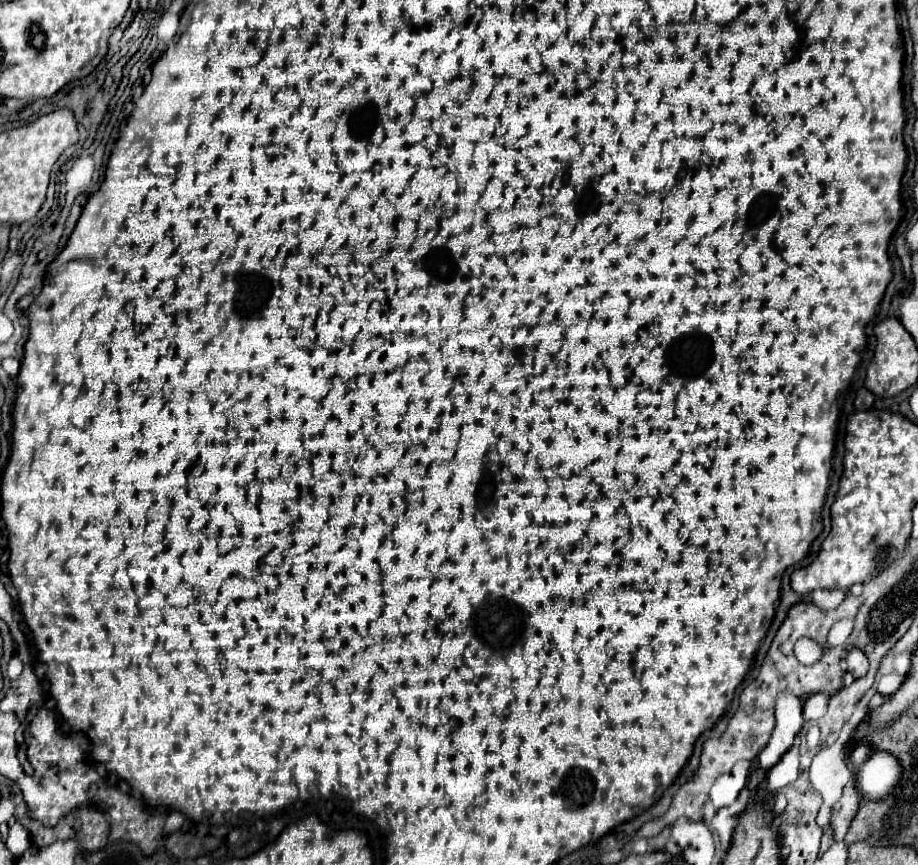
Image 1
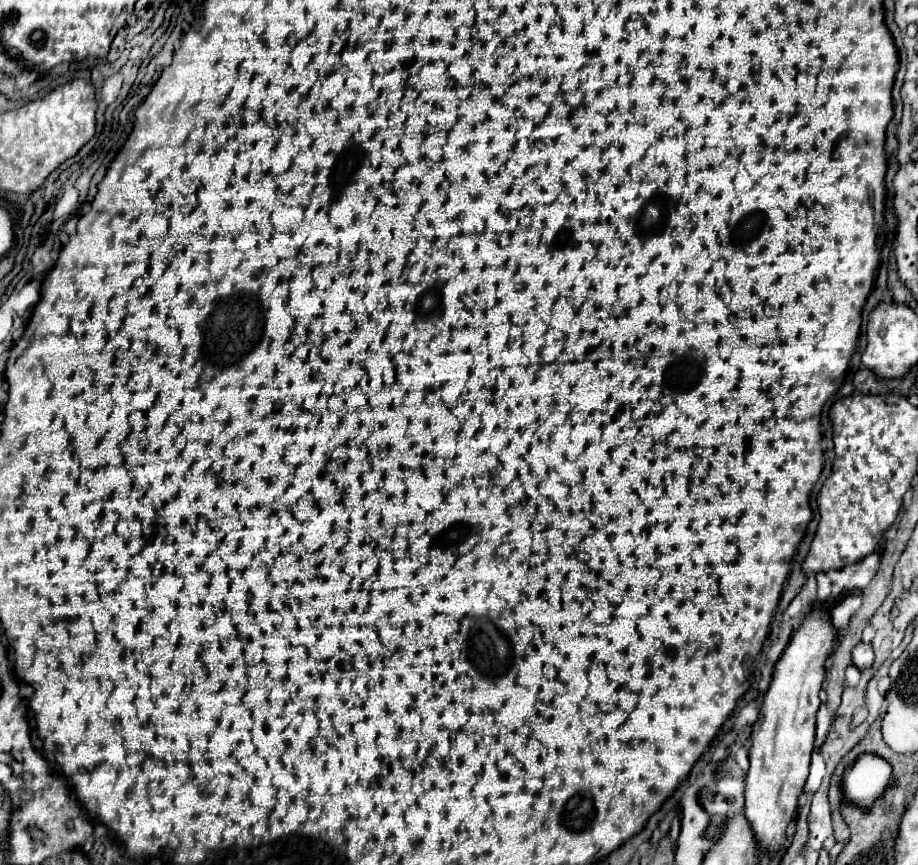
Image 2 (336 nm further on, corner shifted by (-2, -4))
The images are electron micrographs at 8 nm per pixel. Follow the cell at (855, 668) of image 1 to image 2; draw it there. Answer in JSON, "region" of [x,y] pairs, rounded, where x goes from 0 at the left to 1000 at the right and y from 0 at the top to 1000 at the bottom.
{"region":[[[935,743],[935,746],[930,748],[930,753],[928,753],[928,766],[930,766],[937,776],[948,773],[950,766],[952,766],[952,753],[950,753],[950,748],[943,746],[943,743]]]}

